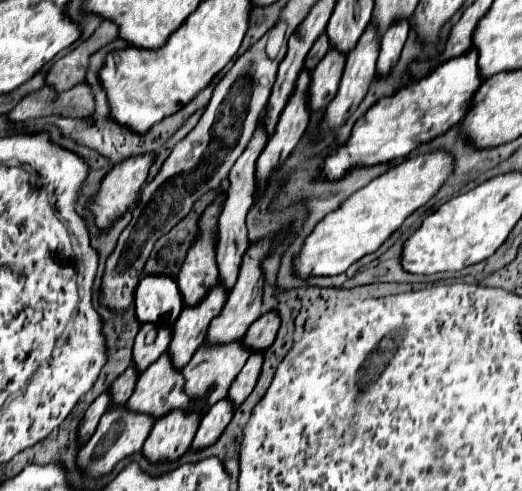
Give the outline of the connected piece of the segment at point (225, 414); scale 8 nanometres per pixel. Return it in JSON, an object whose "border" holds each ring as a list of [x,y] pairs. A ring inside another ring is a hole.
{"border":[[[222,398],[218,400],[218,404],[212,404],[206,412],[206,416],[200,422],[200,428],[196,432],[196,438],[192,442],[192,448],[204,448],[216,442],[216,438],[220,436],[220,432],[226,428],[226,424],[230,422],[232,414],[234,414],[234,402],[230,402],[230,398]]]}

